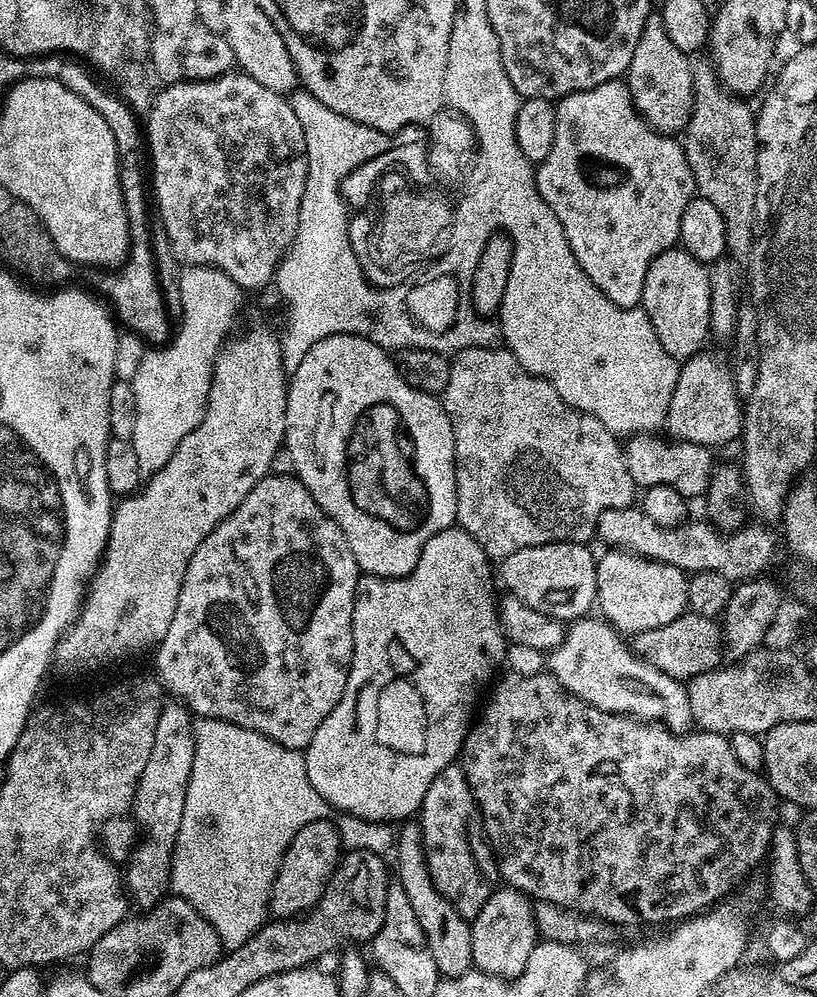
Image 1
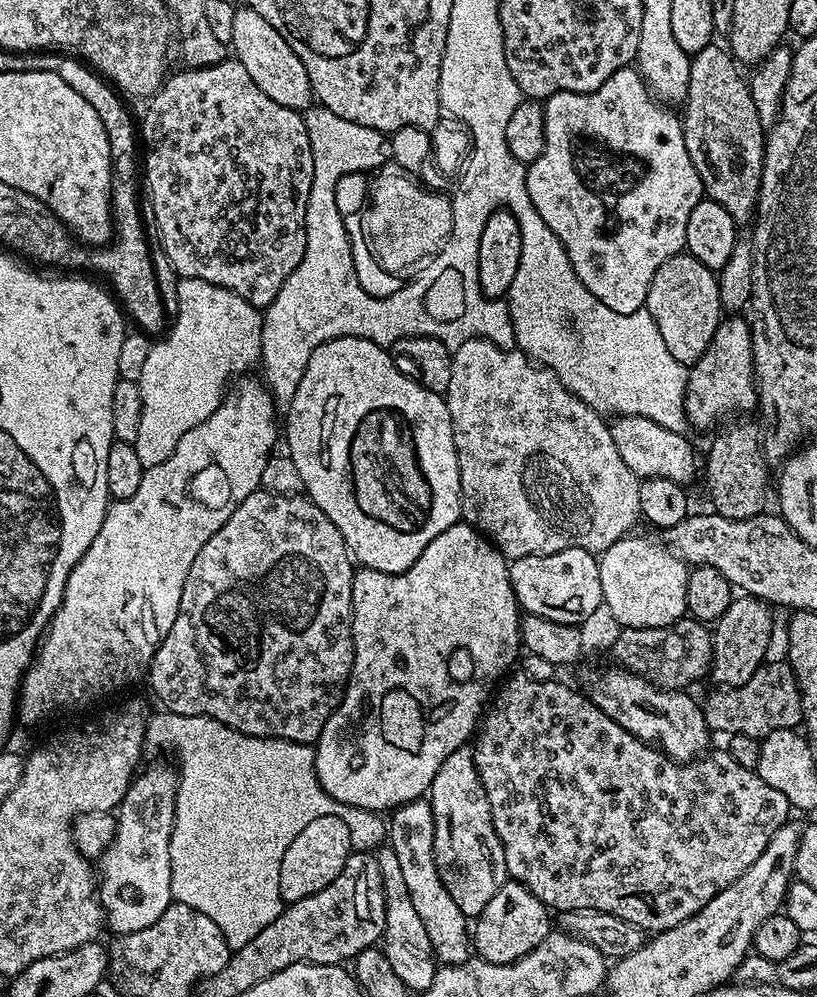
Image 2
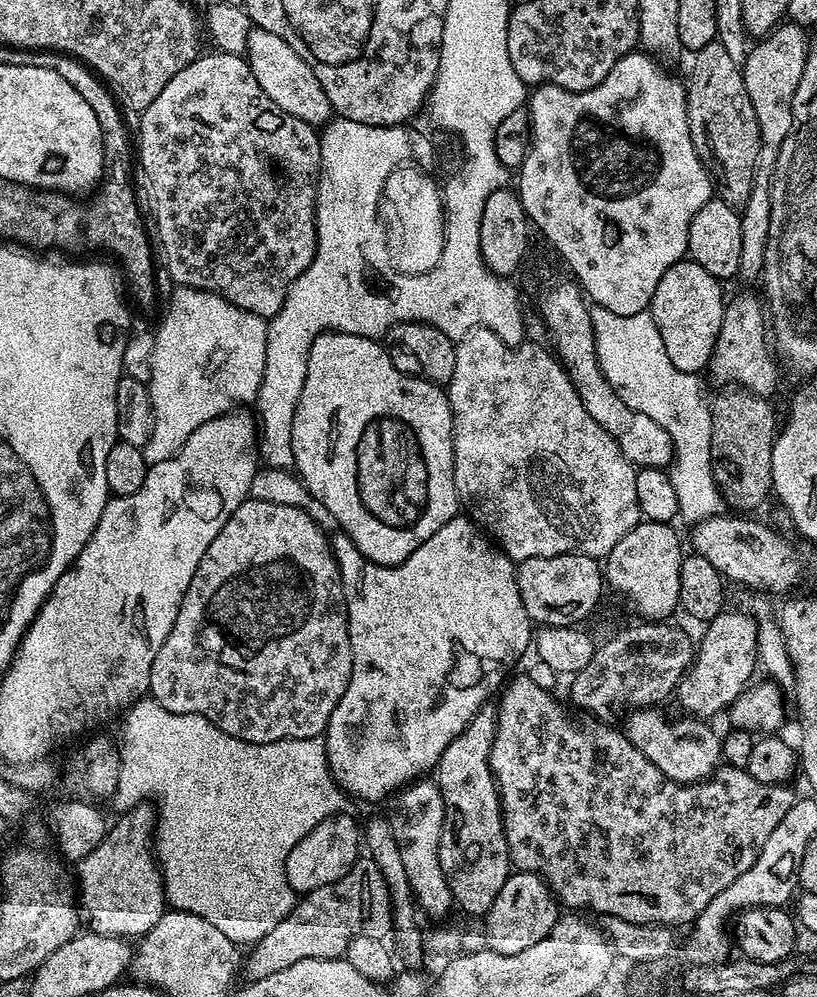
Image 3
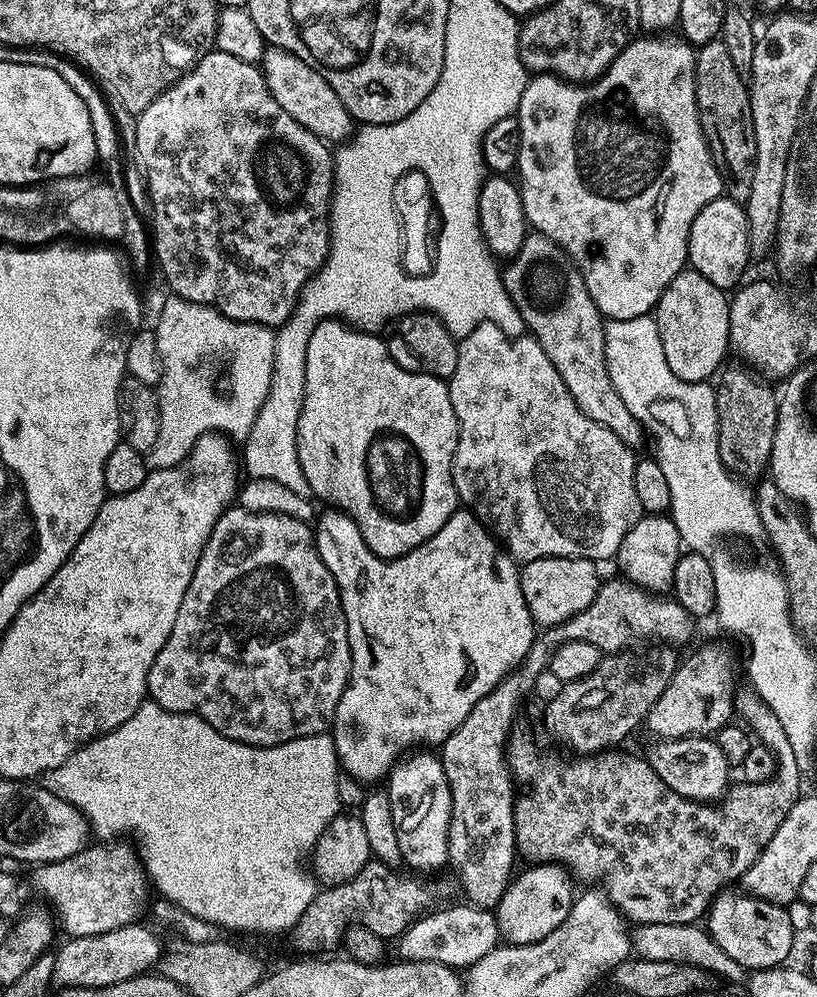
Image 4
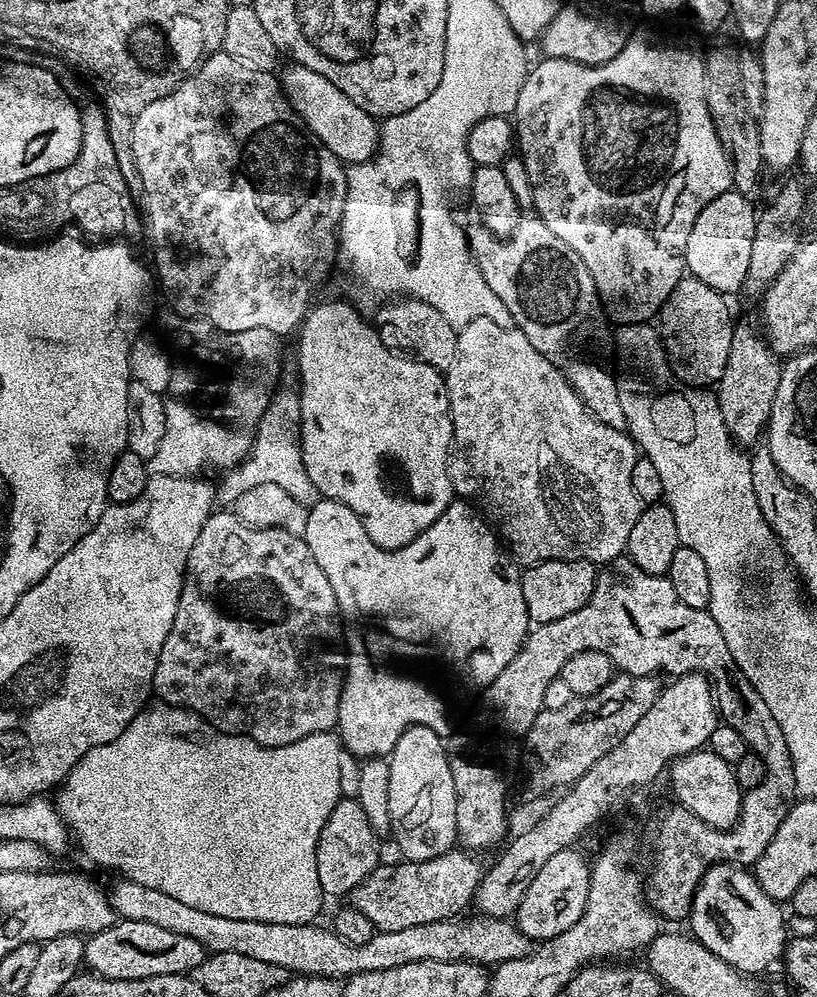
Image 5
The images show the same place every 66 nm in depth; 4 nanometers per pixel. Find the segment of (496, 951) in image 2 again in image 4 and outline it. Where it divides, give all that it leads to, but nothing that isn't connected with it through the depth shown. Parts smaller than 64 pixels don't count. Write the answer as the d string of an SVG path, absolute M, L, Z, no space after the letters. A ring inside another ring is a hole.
M536 862L528 866L525 872L520 872L517 876L515 873L494 909L501 937L510 944L533 944L546 938L546 934L558 930L572 909L572 884L574 885L573 877L560 864Z

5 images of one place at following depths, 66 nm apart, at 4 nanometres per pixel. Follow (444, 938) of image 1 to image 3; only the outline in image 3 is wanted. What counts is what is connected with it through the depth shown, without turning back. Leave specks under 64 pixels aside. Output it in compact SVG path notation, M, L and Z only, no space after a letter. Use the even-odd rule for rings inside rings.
M417 778L411 784L404 785L395 793L396 805L392 808L390 819L394 842L398 842L398 851L406 869L406 878L410 878L410 890L415 907L421 913L433 916L440 922L448 911L453 911L454 901L446 874L442 874L442 862L438 862L438 846L442 838L444 821L444 803L435 779Z

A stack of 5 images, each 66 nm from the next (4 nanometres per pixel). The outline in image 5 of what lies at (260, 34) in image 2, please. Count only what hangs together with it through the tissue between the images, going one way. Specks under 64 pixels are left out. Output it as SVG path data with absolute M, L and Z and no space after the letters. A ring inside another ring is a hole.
M293 63L291 67L282 75L284 96L288 105L300 117L305 129L319 140L320 145L330 150L337 161L345 165L364 164L371 160L378 147L377 121L366 114L362 106L354 106L354 102L350 102L350 98L346 98L346 94L342 94L334 82L330 82L330 78L322 78L322 74L301 64Z

